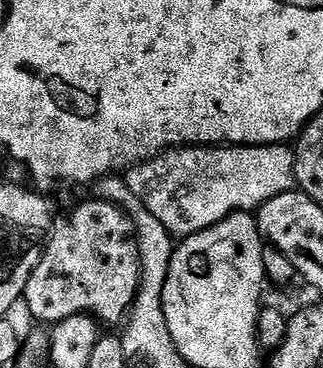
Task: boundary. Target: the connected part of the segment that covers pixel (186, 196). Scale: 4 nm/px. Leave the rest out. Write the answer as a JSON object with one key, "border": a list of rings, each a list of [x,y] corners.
{"border":[[[290,144],[282,145],[228,145],[226,147],[180,147],[160,153],[141,165],[126,170],[129,191],[155,218],[162,223],[172,238],[192,237],[217,223],[231,213],[257,211],[269,199],[296,188],[295,150]]]}

